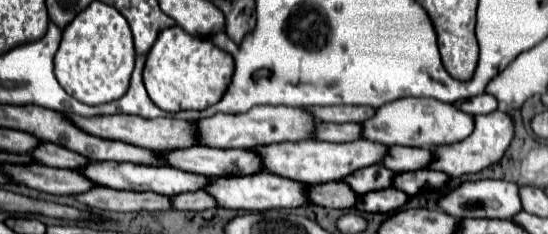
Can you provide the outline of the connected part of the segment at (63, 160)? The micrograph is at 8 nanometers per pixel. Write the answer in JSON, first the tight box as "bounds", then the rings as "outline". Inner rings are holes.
{"bounds":[29,142,89,170],"outline":[[[39,142],[39,146],[33,152],[29,152],[29,156],[39,164],[53,166],[53,168],[69,168],[69,170],[77,170],[89,162],[81,154],[75,154],[53,142]]]}

